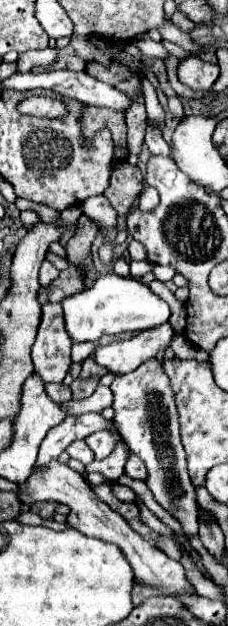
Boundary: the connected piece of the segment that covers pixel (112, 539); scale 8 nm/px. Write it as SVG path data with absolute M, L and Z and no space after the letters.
M53 459L49 463L49 467L35 467L33 469L33 473L29 475L29 481L19 485L19 501L25 505L33 505L37 501L55 501L55 503L67 505L70 509L70 514L66 519L67 526L81 531L87 537L109 541L109 543L115 543L119 549L123 549L127 561L131 563L131 567L135 571L137 581L159 587L161 595L179 595L183 591L193 591L191 583L185 577L185 569L179 561L169 559L163 551L159 551L157 547L143 541L141 535L137 535L119 513L115 513L109 505L105 505L93 493L91 485L77 471L73 471L71 467L67 467L59 459Z

